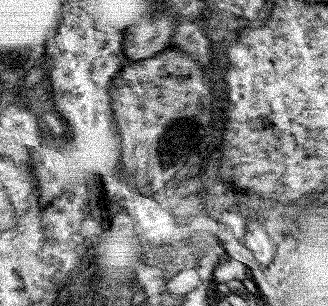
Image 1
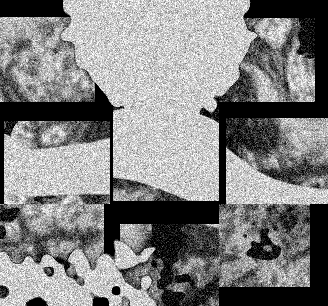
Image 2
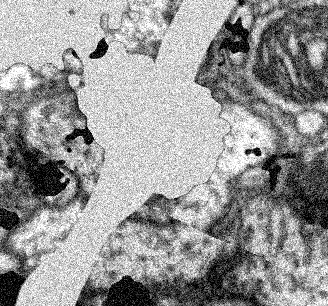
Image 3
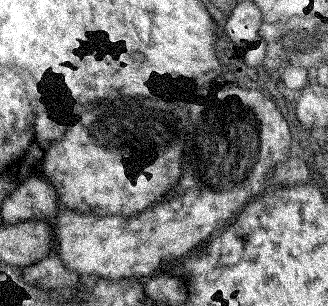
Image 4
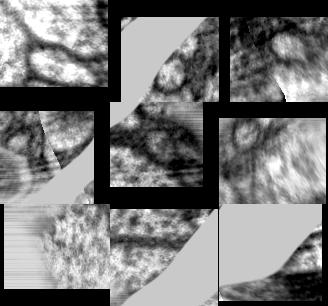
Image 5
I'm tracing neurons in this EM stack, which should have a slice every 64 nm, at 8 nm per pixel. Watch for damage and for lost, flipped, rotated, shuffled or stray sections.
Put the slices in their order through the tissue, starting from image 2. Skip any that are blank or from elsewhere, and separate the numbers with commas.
2, 4, 5, 3, 1

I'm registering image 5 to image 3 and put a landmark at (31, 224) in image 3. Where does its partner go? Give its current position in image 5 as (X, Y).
(101, 55)

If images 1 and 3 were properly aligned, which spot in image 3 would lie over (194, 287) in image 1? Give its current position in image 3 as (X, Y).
(313, 116)

